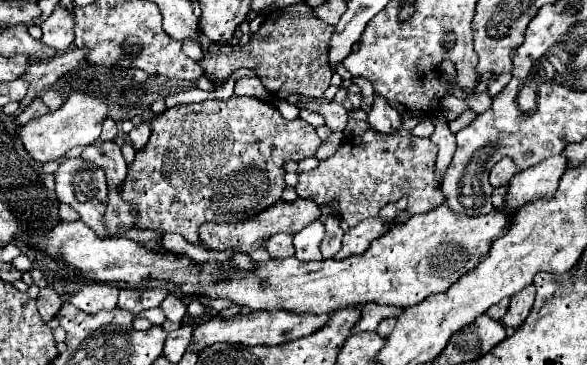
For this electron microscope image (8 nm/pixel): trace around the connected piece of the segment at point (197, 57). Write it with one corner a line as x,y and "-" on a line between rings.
187,40
183,42
183,52
189,58
194,61
201,61
203,59
204,53
200,46
198,46
199,42
195,40

